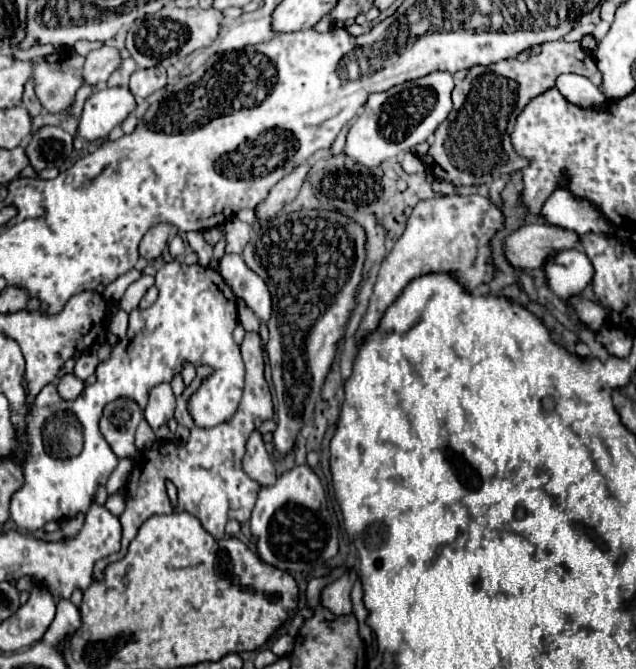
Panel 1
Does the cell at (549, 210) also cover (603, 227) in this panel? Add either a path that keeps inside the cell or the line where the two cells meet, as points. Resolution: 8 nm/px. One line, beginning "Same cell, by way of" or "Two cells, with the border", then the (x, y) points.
Same cell, by way of (576, 217)

